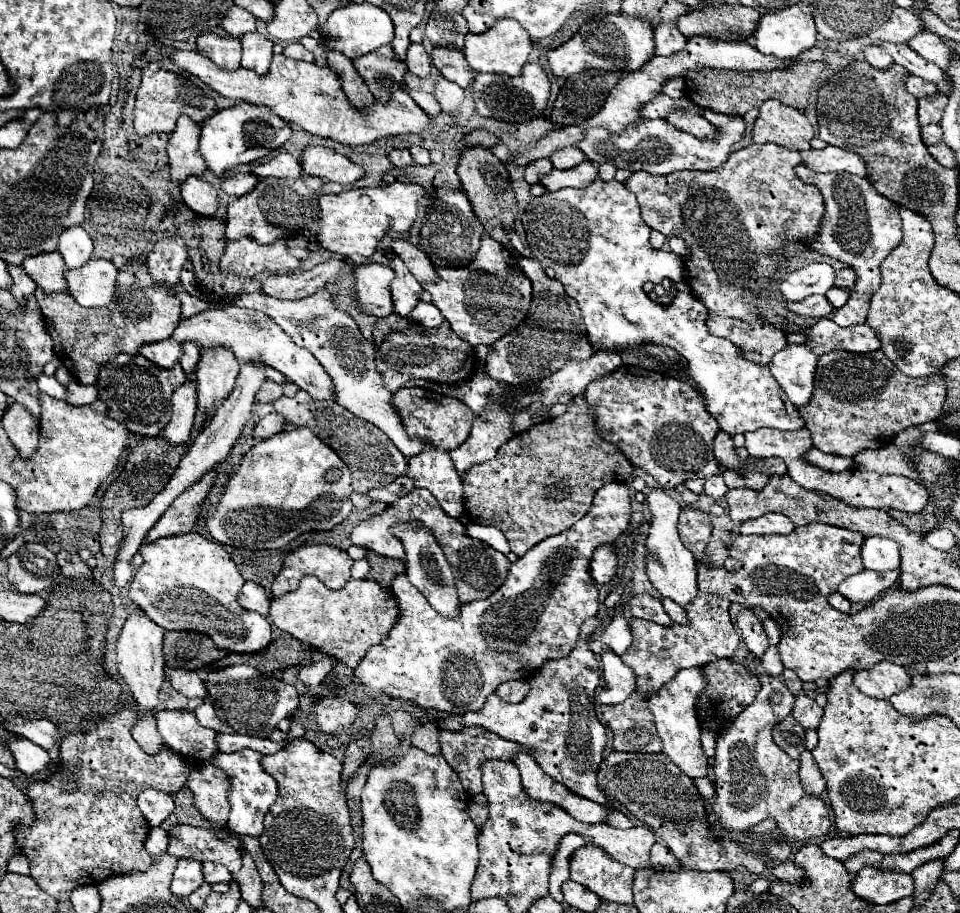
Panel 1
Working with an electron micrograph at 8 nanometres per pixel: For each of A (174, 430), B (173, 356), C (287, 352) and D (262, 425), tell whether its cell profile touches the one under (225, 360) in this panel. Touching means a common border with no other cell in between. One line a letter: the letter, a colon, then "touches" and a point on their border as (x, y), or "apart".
A: touches (196, 392)
B: apart
C: touches (224, 348)
D: apart

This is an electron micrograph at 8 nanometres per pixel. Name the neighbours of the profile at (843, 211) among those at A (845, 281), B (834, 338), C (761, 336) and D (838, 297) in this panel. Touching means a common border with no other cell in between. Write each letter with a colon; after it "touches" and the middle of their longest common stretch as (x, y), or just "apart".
A: touches (854, 272)
B: touches (845, 326)
C: touches (820, 194)
D: touches (842, 305)

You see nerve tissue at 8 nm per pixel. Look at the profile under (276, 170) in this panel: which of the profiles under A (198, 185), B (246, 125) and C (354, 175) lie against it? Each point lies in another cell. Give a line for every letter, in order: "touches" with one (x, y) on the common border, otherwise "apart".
A: apart
B: touches (264, 158)
C: touches (301, 167)

